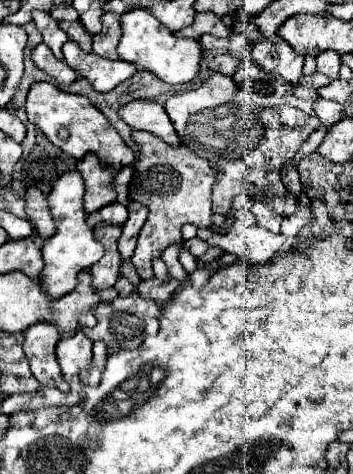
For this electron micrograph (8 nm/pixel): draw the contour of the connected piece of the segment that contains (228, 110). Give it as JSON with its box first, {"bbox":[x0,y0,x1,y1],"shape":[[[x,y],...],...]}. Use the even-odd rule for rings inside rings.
{"bbox":[165,73,319,215],"shape":[[[215,73],[199,89],[169,97],[165,109],[181,143],[191,147],[195,155],[207,159],[217,171],[217,183],[213,185],[215,213],[229,211],[231,199],[245,193],[281,215],[291,215],[299,209],[299,197],[287,193],[287,187],[281,183],[281,169],[295,157],[307,135],[319,127],[319,117],[307,115],[291,105],[259,109],[255,113],[251,109],[251,113],[247,113],[235,103],[237,91],[239,87],[233,77]],[[215,107],[219,107],[219,111],[213,111]]]}

